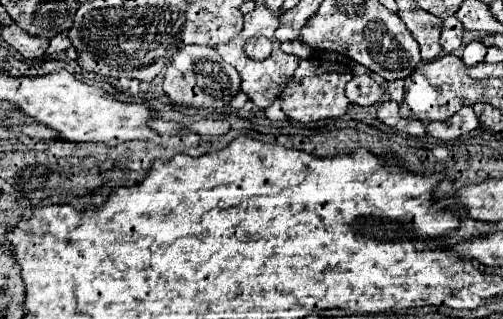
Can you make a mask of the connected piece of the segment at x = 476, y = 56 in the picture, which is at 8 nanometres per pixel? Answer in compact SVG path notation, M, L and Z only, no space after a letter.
M472 41L464 47L462 51L462 61L468 65L468 67L478 67L478 65L484 65L486 57L486 45L482 41Z

